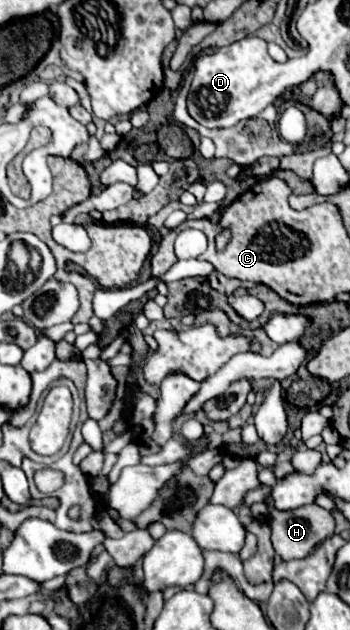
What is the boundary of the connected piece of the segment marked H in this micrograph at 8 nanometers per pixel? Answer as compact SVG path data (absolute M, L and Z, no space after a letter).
M316 503L304 505L292 511L272 511L268 517L270 531L272 531L272 545L274 551L284 559L302 559L306 557L320 541L328 539L334 533L334 517L330 511L318 507Z

